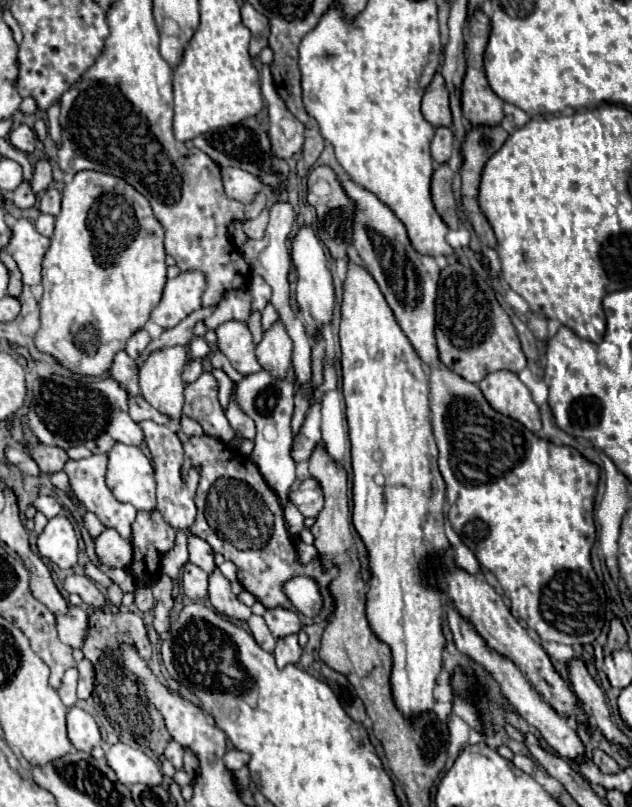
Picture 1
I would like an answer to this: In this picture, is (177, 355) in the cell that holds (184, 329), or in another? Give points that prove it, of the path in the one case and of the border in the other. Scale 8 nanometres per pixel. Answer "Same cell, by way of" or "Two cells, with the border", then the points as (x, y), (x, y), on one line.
Two cells, with the border (139, 365), (142, 365), (144, 360), (156, 350), (177, 345), (188, 347)

